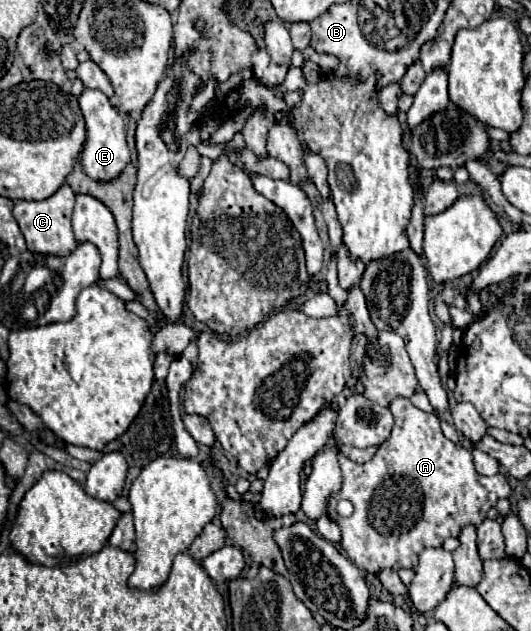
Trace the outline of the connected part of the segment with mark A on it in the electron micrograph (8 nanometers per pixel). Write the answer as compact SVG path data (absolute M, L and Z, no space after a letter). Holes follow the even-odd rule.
M397 397L389 405L389 409L395 419L393 431L391 431L389 439L379 445L375 457L369 463L357 465L339 453L339 463L343 469L343 487L329 501L329 507L327 507L327 515L341 527L343 537L341 537L339 545L341 545L343 553L359 569L365 569L369 573L379 573L385 567L395 569L395 571L399 571L403 567L415 567L417 555L425 547L441 547L447 537L457 537L459 529L463 525L469 525L469 523L479 525L485 519L487 511L491 507L495 507L497 499L509 497L509 493L511 493L511 487L509 487L505 475L497 473L497 475L485 477L485 475L477 473L471 451L449 441L443 435L435 413L419 411L405 397ZM341 499L349 499L353 503L355 511L351 517L337 515L335 507L337 507L337 501L341 501Z

